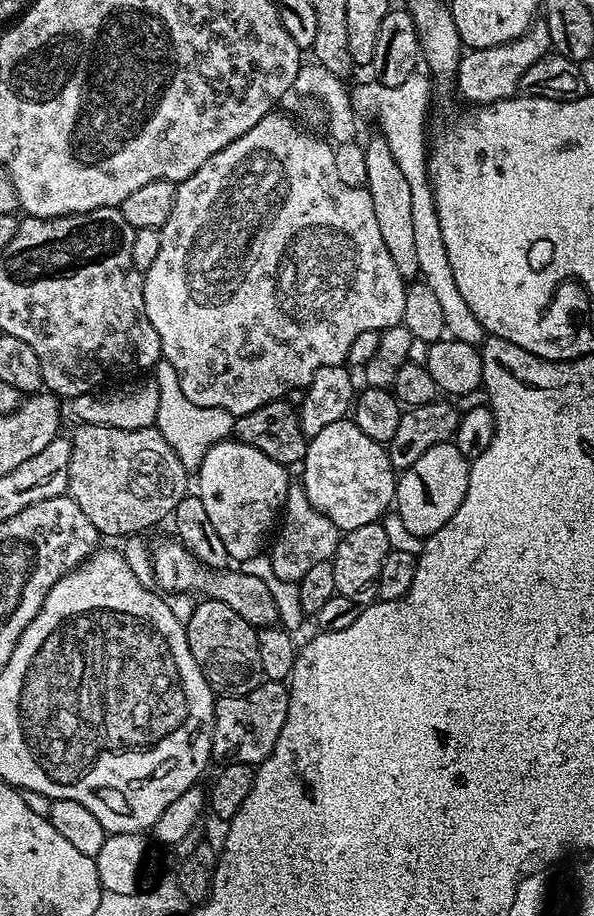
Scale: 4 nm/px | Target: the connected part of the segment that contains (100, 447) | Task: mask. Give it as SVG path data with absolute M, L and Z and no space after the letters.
M77 423L76 429L70 432L72 449L68 466L68 490L67 495L94 522L97 533L104 536L120 536L127 538L137 534L147 533L147 528L160 524L164 519L175 513L178 502L189 491L189 469L182 466L178 454L162 438L155 426L151 428L139 428L138 430L122 430L114 426L102 426L101 424Z

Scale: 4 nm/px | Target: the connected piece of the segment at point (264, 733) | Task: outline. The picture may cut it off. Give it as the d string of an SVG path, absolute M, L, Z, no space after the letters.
M264 680L257 688L241 696L221 695L216 700L212 727L212 756L225 765L244 763L258 766L274 750L278 734L288 713L288 684Z

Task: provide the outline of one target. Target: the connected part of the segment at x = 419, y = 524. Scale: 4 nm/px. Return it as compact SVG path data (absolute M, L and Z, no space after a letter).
M449 442L430 446L430 450L426 450L426 454L418 458L418 462L414 462L414 466L405 468L399 473L394 511L401 516L403 525L410 530L411 534L423 538L433 536L438 530L442 530L442 526L446 526L446 522L450 522L450 518L454 518L458 506L462 506L462 498L466 498L470 460L469 457L464 457L454 445L455 443Z

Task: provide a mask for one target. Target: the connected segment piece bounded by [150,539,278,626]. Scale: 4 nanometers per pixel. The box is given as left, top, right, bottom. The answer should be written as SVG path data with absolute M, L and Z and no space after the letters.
M164 540L161 544L153 543L150 548L155 581L158 584L160 582L167 589L167 593L201 592L202 595L217 600L220 603L217 605L223 606L227 611L242 614L242 618L246 618L246 622L253 626L272 626L277 623L275 600L262 578L256 578L254 574L244 574L239 570L208 568L198 562L198 558L194 558L191 552L186 551L183 544L172 540Z

